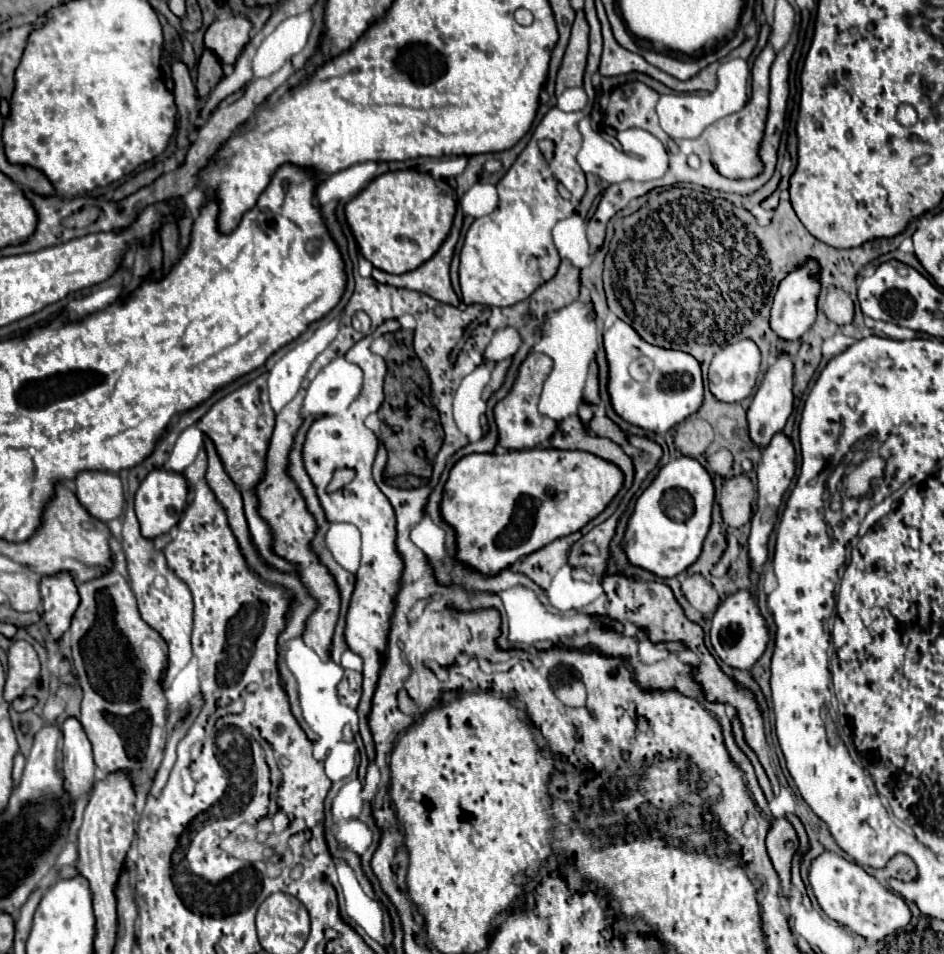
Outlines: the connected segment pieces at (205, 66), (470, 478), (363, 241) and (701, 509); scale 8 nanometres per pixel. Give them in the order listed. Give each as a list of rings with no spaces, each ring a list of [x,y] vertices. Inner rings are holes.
[[[204,50],[200,64],[198,64],[198,80],[196,80],[198,94],[208,96],[222,76],[224,76],[224,70],[222,70],[220,58],[212,50]]]
[[[534,448],[534,450],[512,450],[512,452],[506,452],[502,456],[498,454],[468,454],[464,456],[462,460],[456,462],[456,466],[450,470],[450,478],[444,486],[444,496],[442,496],[442,504],[440,504],[440,510],[442,510],[442,516],[448,524],[454,526],[456,530],[456,536],[458,536],[458,560],[464,562],[464,564],[470,564],[470,566],[478,566],[478,570],[486,570],[486,574],[498,574],[498,570],[504,570],[506,566],[512,566],[516,560],[532,554],[534,550],[550,544],[552,540],[556,538],[562,538],[562,536],[568,536],[572,532],[578,532],[580,528],[584,528],[590,520],[594,520],[608,504],[610,500],[618,494],[618,490],[622,488],[624,484],[624,474],[622,470],[600,458],[600,456],[594,456],[590,452],[582,452],[582,450],[556,450],[556,448]],[[552,488],[556,494],[562,494],[560,500],[552,500],[546,496],[546,490]]]
[[[396,170],[376,176],[346,206],[346,220],[362,256],[390,274],[410,272],[430,260],[454,222],[456,198],[450,190],[452,186],[446,180],[434,180],[420,170]]]
[[[690,456],[670,460],[636,502],[636,510],[628,522],[626,540],[624,540],[628,560],[662,578],[672,578],[684,572],[688,566],[692,566],[698,560],[702,552],[702,542],[712,522],[712,506],[714,506],[714,482],[706,472],[706,468]]]

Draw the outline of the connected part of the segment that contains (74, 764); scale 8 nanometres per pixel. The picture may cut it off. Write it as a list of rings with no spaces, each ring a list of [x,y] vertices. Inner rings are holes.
[[[66,718],[62,724],[64,734],[64,778],[72,800],[76,802],[96,778],[90,740],[78,718]]]

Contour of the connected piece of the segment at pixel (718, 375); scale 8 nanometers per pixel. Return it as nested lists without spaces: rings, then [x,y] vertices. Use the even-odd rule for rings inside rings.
[[[744,338],[722,348],[710,364],[708,382],[712,394],[722,402],[740,402],[750,396],[760,370],[760,350]]]

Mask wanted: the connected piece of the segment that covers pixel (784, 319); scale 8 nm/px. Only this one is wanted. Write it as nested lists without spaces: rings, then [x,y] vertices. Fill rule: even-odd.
[[[806,258],[802,264],[790,270],[778,284],[772,302],[772,318],[770,318],[772,330],[784,340],[798,340],[816,320],[818,294],[820,294],[820,264],[814,258]]]

